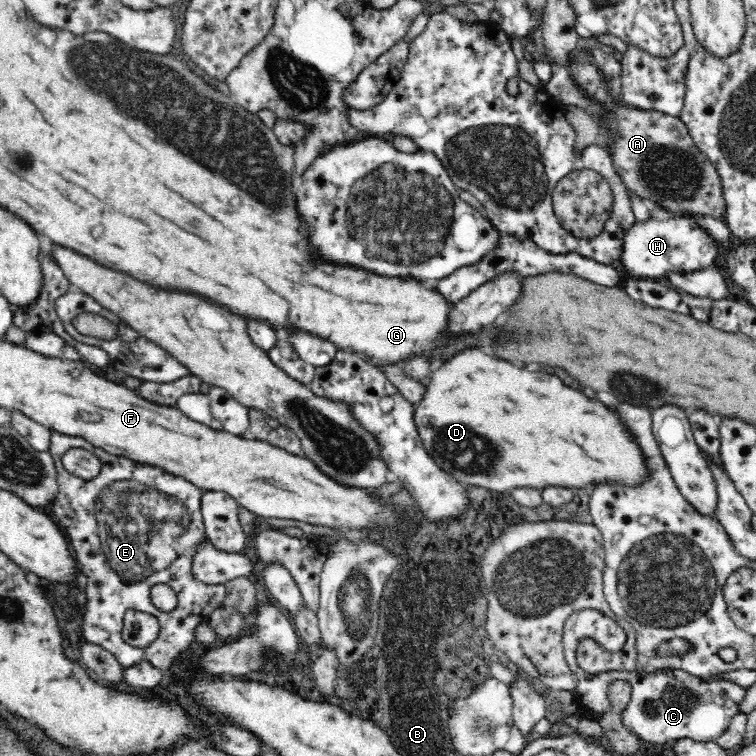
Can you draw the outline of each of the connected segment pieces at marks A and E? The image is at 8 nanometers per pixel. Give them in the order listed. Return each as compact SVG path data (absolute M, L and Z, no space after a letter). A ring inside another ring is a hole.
M583 50L576 54L575 60L567 64L567 70L577 88L591 102L604 109L596 119L592 118L611 138L603 148L608 151L612 165L630 193L636 194L643 202L651 201L674 216L706 215L721 219L725 201L720 187L720 175L708 155L689 136L683 122L663 112L642 111L626 105L621 96L610 91L608 81L596 67L594 58Z
M51 431L49 453L54 461L58 483L58 492L52 502L52 508L58 518L59 526L69 535L70 548L74 552L77 568L85 583L86 614L83 614L81 620L83 639L112 653L124 669L146 658L156 668L170 672L175 658L192 643L194 630L200 625L208 624L211 615L221 607L226 595L224 585L208 585L194 579L192 575L194 554L199 543L207 538L200 512L202 490L185 478L174 476L156 466L114 456L82 437L66 436ZM70 448L85 448L100 459L101 471L96 478L86 481L66 471L61 463L61 456ZM62 484L104 484L104 486L62 486ZM160 583L170 585L178 597L178 606L171 612L157 610L150 602L150 587ZM128 614L151 615L158 620L159 635L153 645L147 649L137 649L123 639L123 621Z

